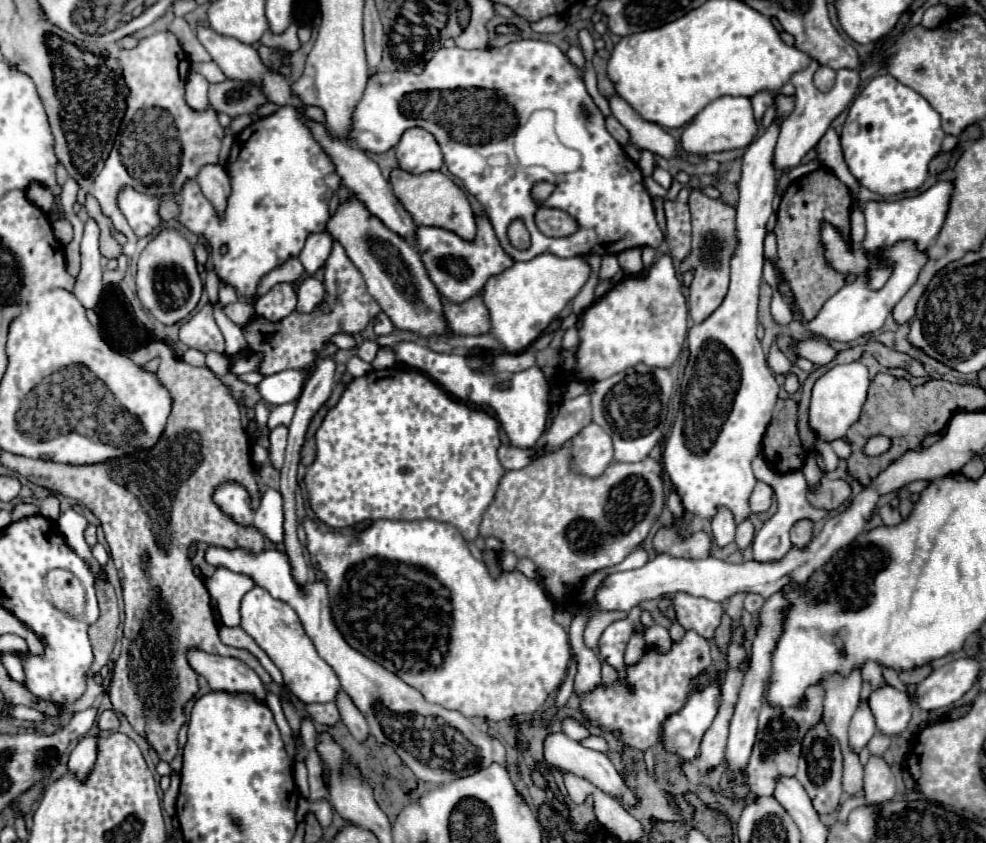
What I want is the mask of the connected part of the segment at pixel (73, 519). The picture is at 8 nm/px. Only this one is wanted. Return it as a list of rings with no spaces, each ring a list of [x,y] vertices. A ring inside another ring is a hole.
[[[73,508],[65,510],[65,512],[59,516],[59,520],[57,520],[57,528],[59,528],[59,532],[65,536],[67,544],[69,544],[81,558],[85,558],[85,560],[89,562],[89,568],[91,568],[91,570],[99,570],[99,564],[97,564],[97,560],[91,556],[91,548],[87,546],[85,536],[83,536],[87,526],[89,526],[87,518],[85,518],[83,514],[79,514],[77,510],[73,510]]]

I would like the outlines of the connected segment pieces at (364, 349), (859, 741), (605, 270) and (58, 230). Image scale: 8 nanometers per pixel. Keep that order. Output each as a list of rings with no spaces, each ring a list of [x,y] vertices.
[[[363,340],[363,344],[359,344],[359,348],[357,348],[357,356],[363,358],[365,362],[373,362],[373,358],[377,356],[379,350],[381,350],[381,346],[377,344],[377,340]]]
[[[861,702],[857,712],[851,718],[851,726],[849,726],[849,746],[853,748],[853,752],[861,752],[867,742],[875,736],[877,728],[875,728],[875,720],[873,714],[867,706],[867,702]]]
[[[605,254],[602,256],[602,262],[599,270],[600,280],[611,279],[620,270],[617,255]]]
[[[65,218],[53,222],[53,230],[55,230],[55,238],[57,238],[63,246],[71,242],[71,238],[73,238],[73,228],[71,228],[71,224],[69,224]]]

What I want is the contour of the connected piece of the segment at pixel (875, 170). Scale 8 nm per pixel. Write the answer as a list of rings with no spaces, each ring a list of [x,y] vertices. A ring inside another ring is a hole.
[[[875,76],[855,98],[841,132],[845,162],[857,182],[881,196],[911,192],[927,178],[929,160],[941,152],[945,132],[931,104],[893,76]]]

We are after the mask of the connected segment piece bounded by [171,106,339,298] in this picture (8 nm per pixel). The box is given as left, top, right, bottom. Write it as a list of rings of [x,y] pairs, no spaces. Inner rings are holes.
[[[283,106],[275,114],[255,120],[237,136],[227,160],[227,174],[231,180],[231,194],[227,198],[227,208],[223,216],[215,212],[213,204],[201,194],[199,184],[195,180],[185,180],[183,188],[171,194],[171,202],[175,202],[179,208],[179,224],[185,226],[189,232],[201,236],[211,248],[209,258],[219,280],[233,286],[241,296],[255,298],[259,282],[265,274],[279,268],[289,258],[297,258],[309,234],[327,230],[329,200],[339,186],[339,176],[329,156],[313,140],[309,128],[303,124],[299,112],[293,106]],[[221,244],[229,246],[225,256],[219,254]]]

